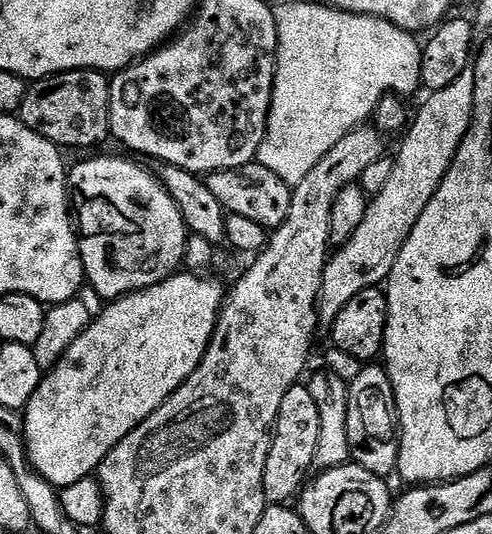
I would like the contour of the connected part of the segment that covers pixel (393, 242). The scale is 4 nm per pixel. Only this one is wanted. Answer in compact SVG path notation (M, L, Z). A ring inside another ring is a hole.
M468 67L449 87L434 90L428 97L431 98L414 111L402 134L403 142L393 153L393 171L385 187L368 200L367 214L357 231L330 254L319 292L318 320L324 326L332 325L335 317L341 315L341 307L345 307L353 295L382 286L393 271L405 239L409 239L413 227L417 227L417 219L421 219L421 211L429 207L429 199L437 195L437 187L441 187L459 144L469 131L473 115L473 71Z

